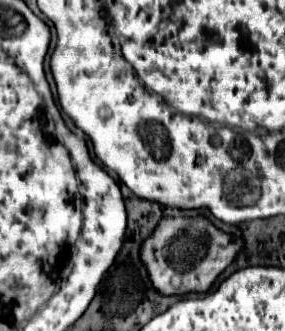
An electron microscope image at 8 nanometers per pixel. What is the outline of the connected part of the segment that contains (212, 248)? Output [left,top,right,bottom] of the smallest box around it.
[141,216,241,294]

